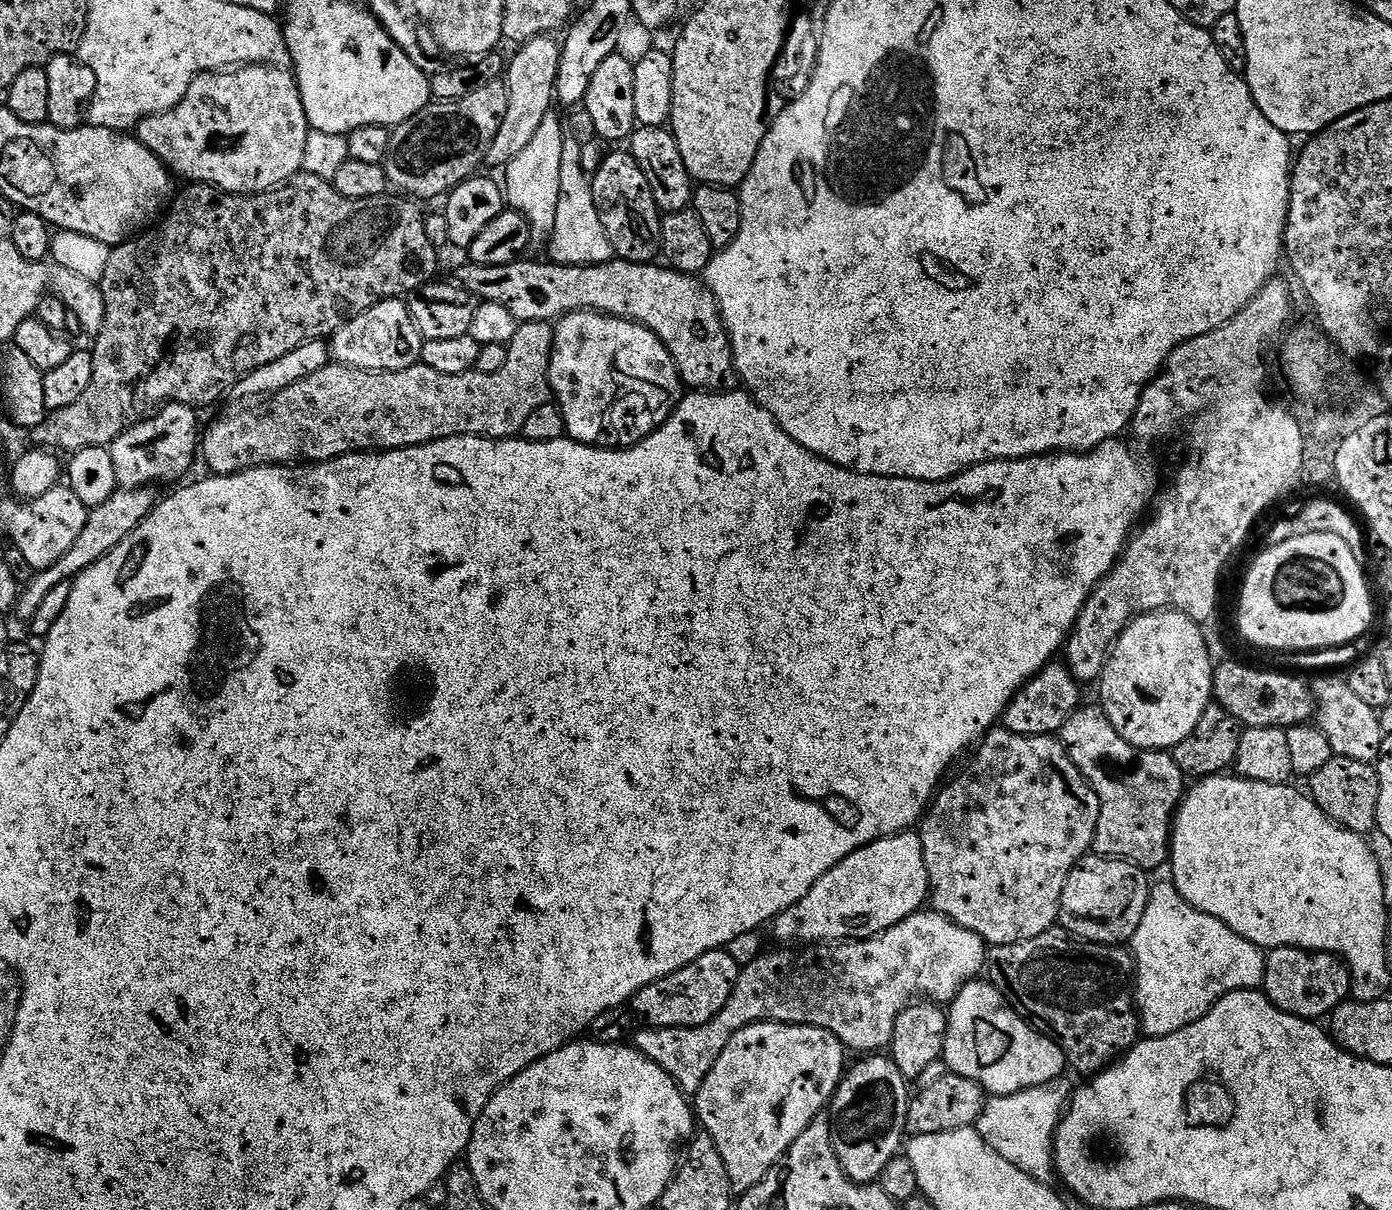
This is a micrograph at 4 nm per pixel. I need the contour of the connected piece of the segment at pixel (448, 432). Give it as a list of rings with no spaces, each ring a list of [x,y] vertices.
[[[549,321],[521,323],[506,346],[506,366],[494,374],[475,370],[466,374],[438,374],[438,370],[430,370],[430,366],[422,362],[397,372],[364,372],[360,368],[329,362],[313,376],[302,378],[302,382],[294,382],[294,386],[267,397],[261,408],[214,421],[208,433],[202,436],[202,460],[204,456],[209,473],[232,476],[250,468],[323,462],[354,452],[417,448],[419,444],[433,444],[451,436],[482,436],[489,440],[515,437],[523,433],[526,418],[530,418],[538,406],[549,404],[553,399],[548,383],[553,342],[554,328]]]

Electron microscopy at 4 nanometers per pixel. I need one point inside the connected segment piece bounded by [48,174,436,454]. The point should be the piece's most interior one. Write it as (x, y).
(228, 282)

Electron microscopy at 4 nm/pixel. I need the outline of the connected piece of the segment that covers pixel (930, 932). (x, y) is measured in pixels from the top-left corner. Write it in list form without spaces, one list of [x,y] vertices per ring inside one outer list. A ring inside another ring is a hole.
[[[921,910],[898,922],[896,936],[896,1007],[907,1008],[923,998],[941,1006],[951,1005],[962,989],[985,971],[989,945],[984,939],[935,910]]]

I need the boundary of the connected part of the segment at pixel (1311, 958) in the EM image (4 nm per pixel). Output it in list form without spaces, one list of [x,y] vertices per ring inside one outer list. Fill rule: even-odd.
[[[1273,948],[1267,953],[1264,962],[1264,982],[1262,991],[1268,1001],[1283,1012],[1292,1016],[1300,1016],[1304,1020],[1319,1021],[1319,1016],[1327,1017],[1336,1011],[1339,1004],[1349,999],[1352,991],[1352,976],[1348,972],[1348,965],[1339,956],[1332,956],[1329,952],[1307,952],[1305,948]]]

